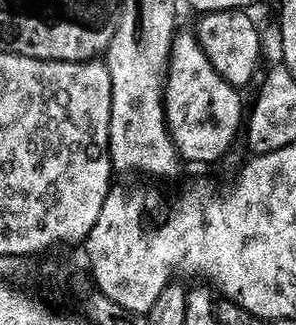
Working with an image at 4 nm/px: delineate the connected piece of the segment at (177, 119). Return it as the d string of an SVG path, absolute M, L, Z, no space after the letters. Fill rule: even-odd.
M179 35L174 41L174 50L170 53L170 71L166 81L166 123L170 126L170 134L174 137L174 143L178 145L179 153L187 161L195 160L198 164L214 164L233 146L238 131L241 128L243 131L243 93L230 85L214 69L214 63L207 56L205 47L200 43L199 37L195 36Z

